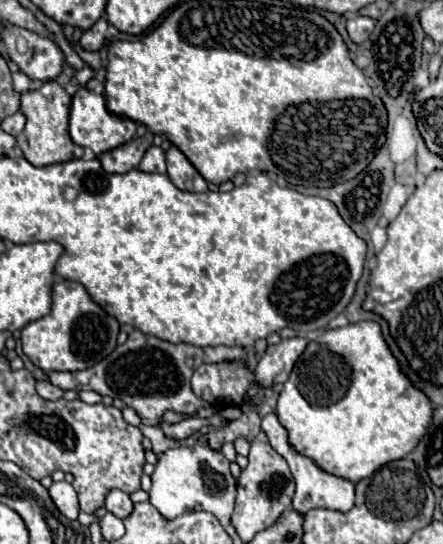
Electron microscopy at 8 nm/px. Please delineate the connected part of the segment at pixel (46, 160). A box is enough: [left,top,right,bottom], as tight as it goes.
[16,81,84,167]

